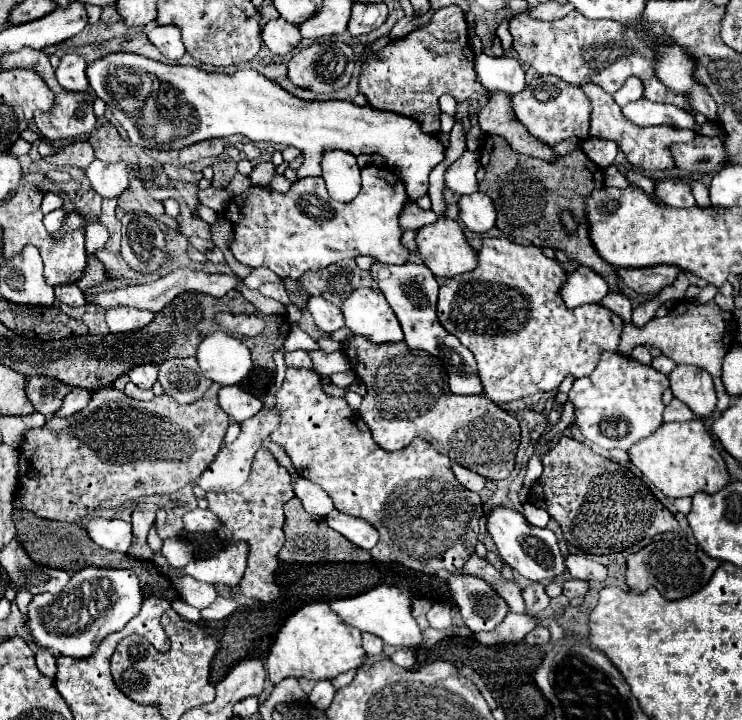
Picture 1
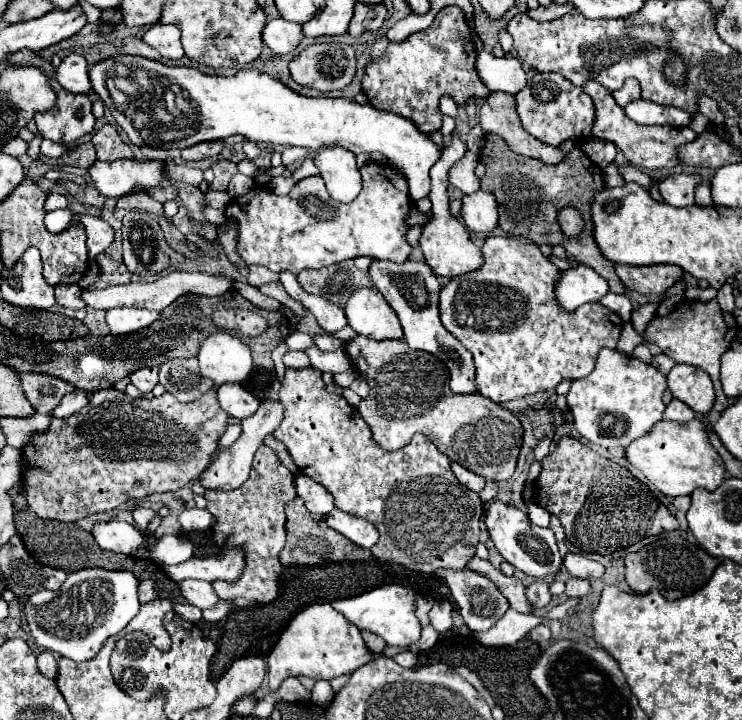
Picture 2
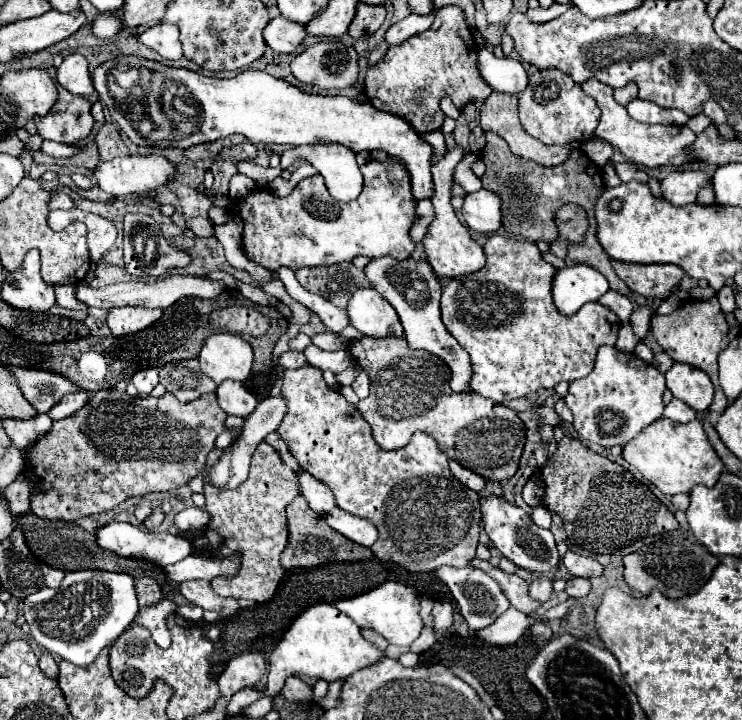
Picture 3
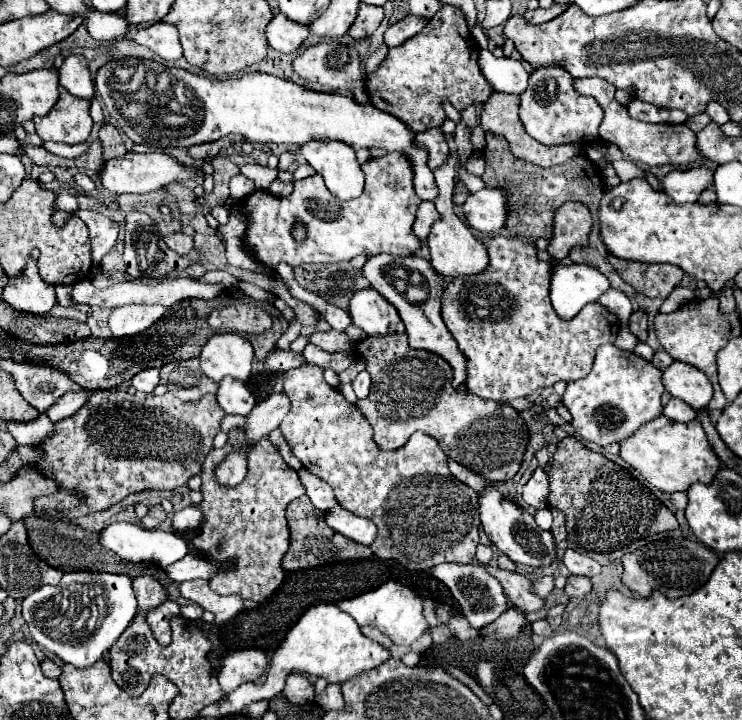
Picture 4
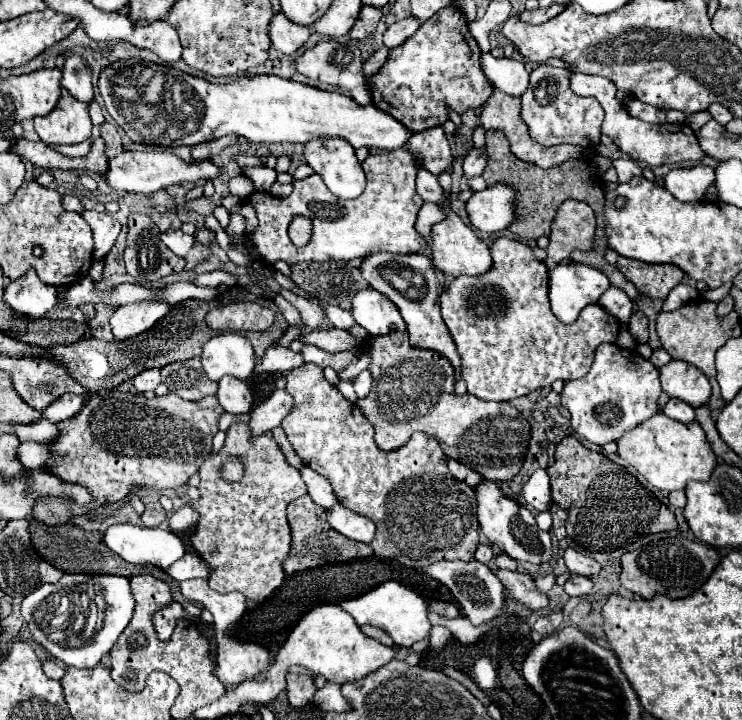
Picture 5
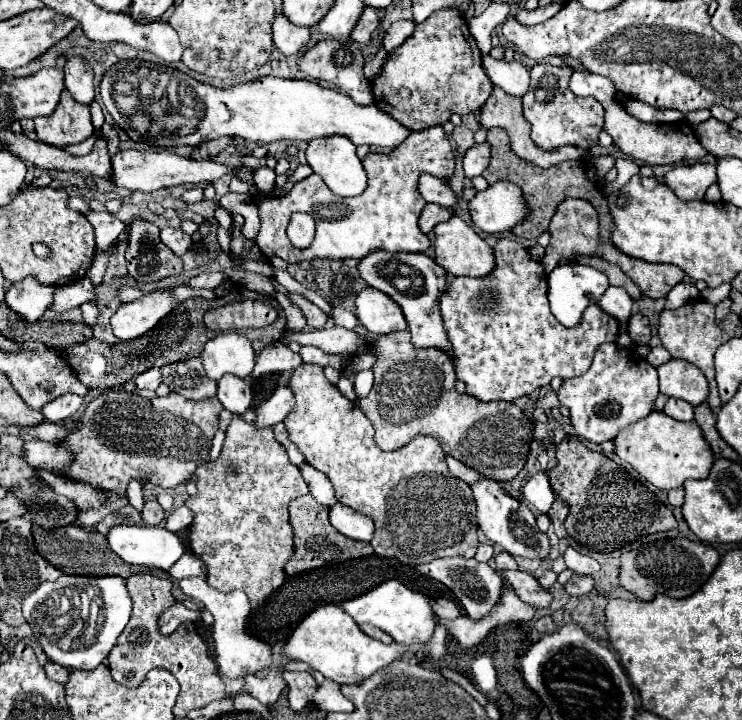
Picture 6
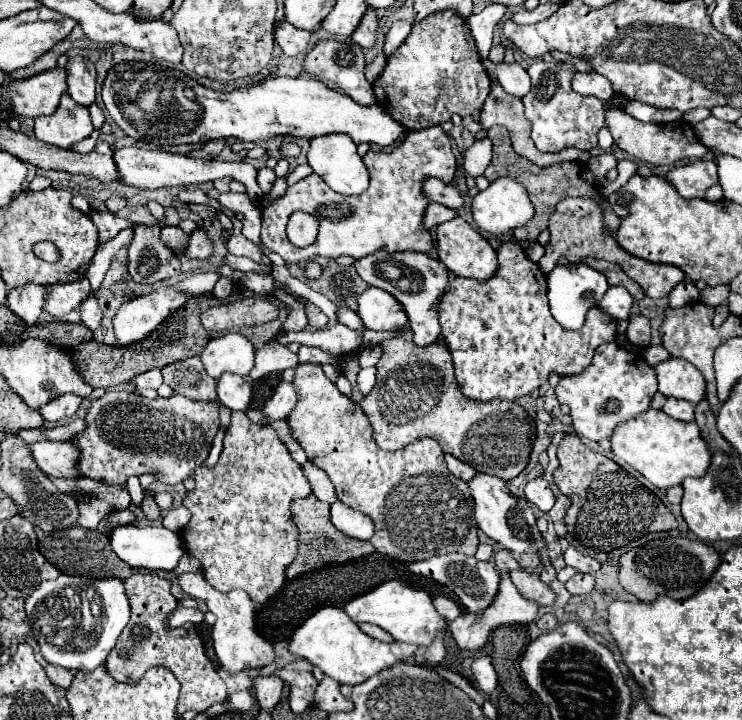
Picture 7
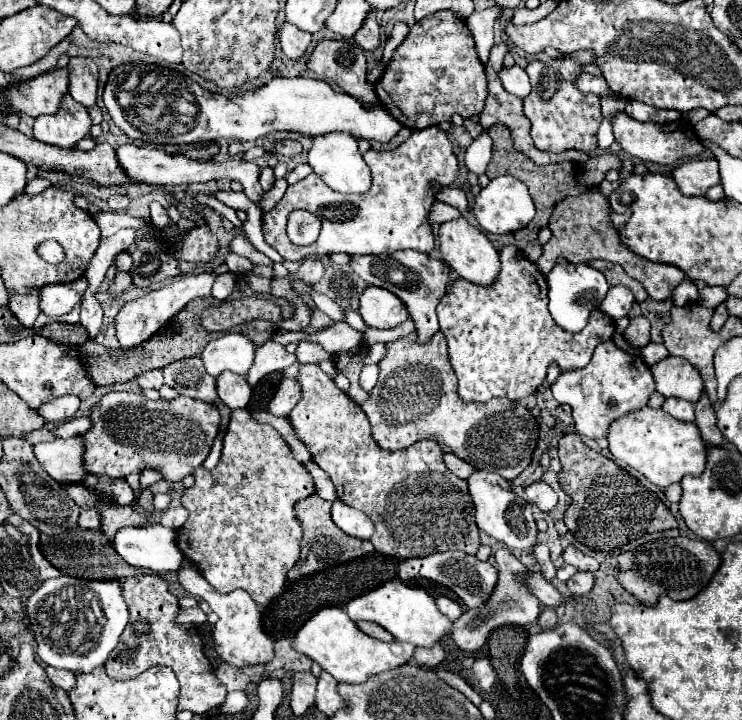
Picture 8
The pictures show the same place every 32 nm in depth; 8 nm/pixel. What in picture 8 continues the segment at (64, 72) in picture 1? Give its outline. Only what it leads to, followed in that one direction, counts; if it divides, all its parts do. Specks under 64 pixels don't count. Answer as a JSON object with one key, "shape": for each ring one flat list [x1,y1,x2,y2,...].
{"shape":[[74,56,68,62,68,74,70,74,70,88,68,92,72,98,82,104,84,108,90,108,96,104,96,90,98,90,98,68,90,58]]}

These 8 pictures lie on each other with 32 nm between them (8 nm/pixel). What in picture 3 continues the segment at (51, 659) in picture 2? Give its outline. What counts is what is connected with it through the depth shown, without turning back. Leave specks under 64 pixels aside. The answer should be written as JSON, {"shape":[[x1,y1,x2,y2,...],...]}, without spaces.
{"shape":[[44,652,44,654,40,656,40,670,42,670,48,678,58,678,58,662,54,660,52,654]]}

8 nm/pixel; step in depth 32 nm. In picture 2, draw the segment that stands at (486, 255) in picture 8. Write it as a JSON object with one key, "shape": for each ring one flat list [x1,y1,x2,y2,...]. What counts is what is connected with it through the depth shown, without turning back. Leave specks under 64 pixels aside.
{"shape":[[452,132,452,144,446,146,442,150,442,158,432,166,430,170,430,182,432,182,432,188,430,188,430,200,432,200,432,212,434,212,434,220,428,222,422,230,422,236,420,236,420,248,422,248,422,254,424,254,424,262,432,268,432,272,436,276,444,276,444,278,454,278,454,276,460,276,460,274,468,274,472,270,476,270,480,264,482,264,482,256,480,256,480,248,472,244,472,240,468,238,468,232,466,228,450,216,450,210,448,210,448,196,446,196,446,188,448,188,448,170,452,168,452,164,456,160,460,160,466,152,466,146,464,142,460,140,458,132]]}

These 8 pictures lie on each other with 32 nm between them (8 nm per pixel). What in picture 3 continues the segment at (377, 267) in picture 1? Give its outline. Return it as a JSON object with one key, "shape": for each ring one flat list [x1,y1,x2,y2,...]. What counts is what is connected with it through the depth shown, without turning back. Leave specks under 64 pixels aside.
{"shape":[[376,258,370,260,366,266,366,276,372,282,372,286,392,304,392,308,398,312,400,322,404,326,404,336,408,340,410,348,426,350,442,358,448,368,452,370,450,388,454,392,470,392,470,378,472,378,472,362,468,352,456,342,456,338,444,328,440,320,440,278,432,272,432,266,426,260,392,260,392,258]]}

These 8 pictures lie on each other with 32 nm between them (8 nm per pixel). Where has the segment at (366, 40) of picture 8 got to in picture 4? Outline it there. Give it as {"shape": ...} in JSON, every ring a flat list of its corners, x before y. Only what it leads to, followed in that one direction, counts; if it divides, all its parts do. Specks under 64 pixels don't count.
{"shape":[[360,4,358,16,356,16,354,24,350,26,348,34,352,38,368,38,374,34,374,30,380,26,382,20,384,20,384,8,382,6]]}

